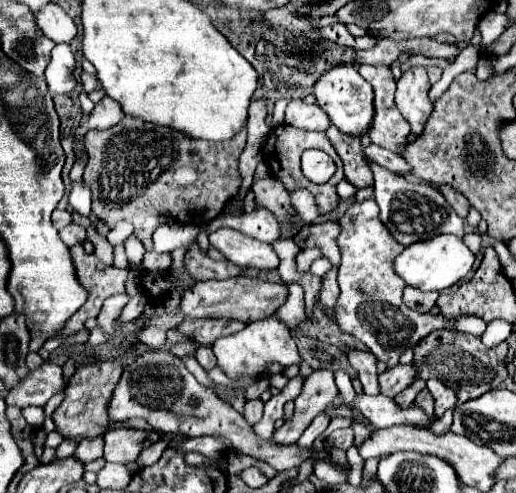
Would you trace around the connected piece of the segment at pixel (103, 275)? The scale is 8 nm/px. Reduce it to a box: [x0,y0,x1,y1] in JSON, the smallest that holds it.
[55,245,127,339]

